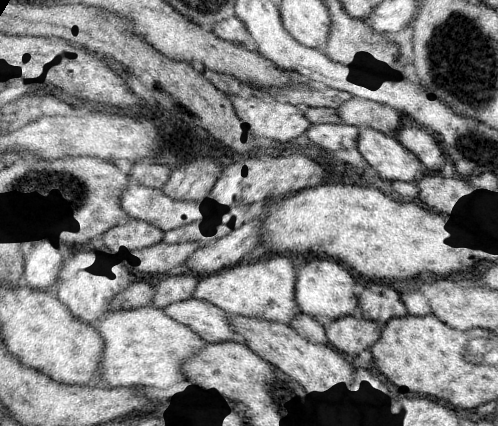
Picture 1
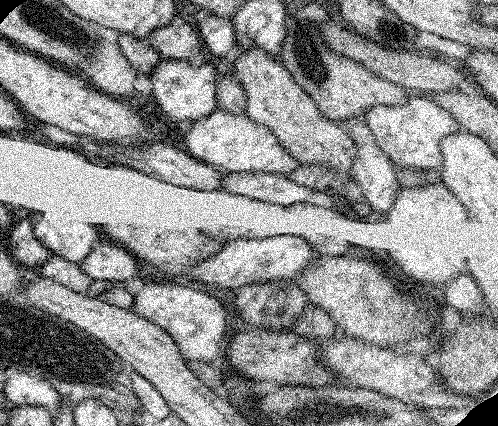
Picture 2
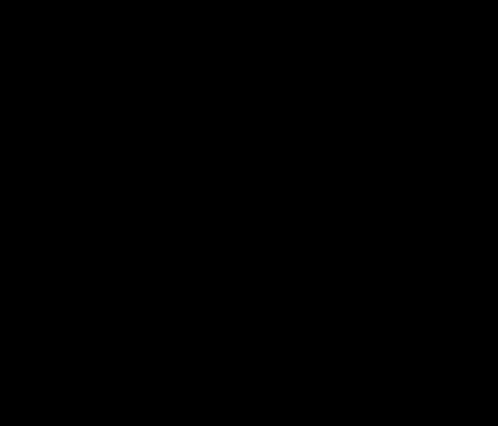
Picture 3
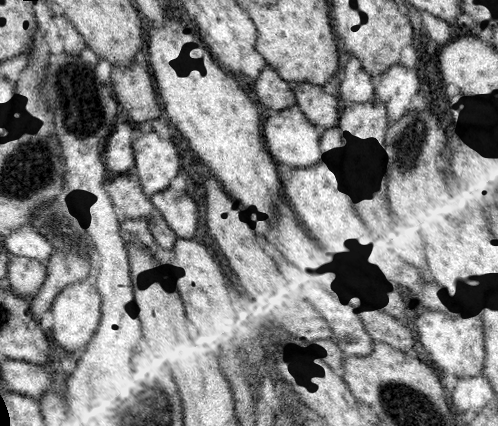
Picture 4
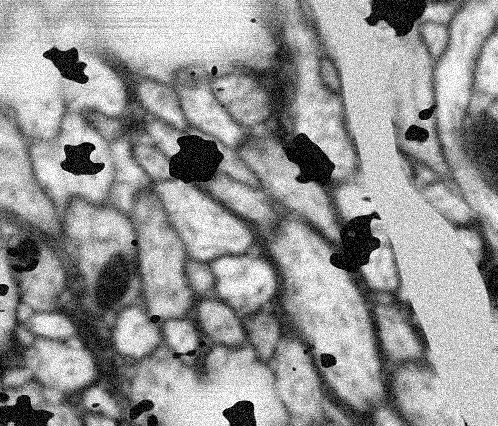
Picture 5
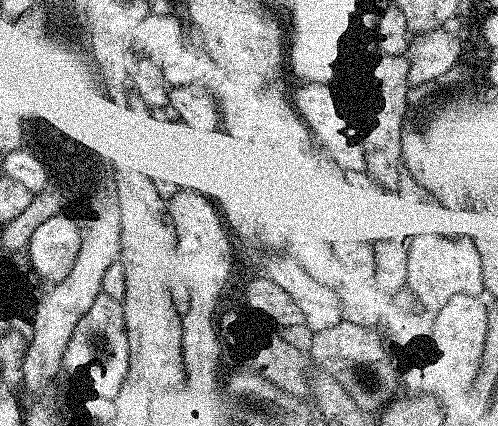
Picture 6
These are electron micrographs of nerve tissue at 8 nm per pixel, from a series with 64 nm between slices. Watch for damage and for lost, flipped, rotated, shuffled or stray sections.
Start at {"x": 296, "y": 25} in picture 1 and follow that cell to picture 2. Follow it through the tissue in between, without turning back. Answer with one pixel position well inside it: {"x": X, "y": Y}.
{"x": 99, "y": 425}

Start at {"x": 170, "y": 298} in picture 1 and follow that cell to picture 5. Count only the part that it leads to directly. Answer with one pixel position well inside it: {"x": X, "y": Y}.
{"x": 158, "y": 168}

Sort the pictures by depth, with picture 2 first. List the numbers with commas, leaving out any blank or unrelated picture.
2, 6, 5, 4, 1

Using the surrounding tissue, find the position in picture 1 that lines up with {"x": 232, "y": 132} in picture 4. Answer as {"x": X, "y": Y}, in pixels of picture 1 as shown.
{"x": 359, "y": 232}

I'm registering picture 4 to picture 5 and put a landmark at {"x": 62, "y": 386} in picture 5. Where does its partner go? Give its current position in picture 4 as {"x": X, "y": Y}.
{"x": 470, "y": 46}

